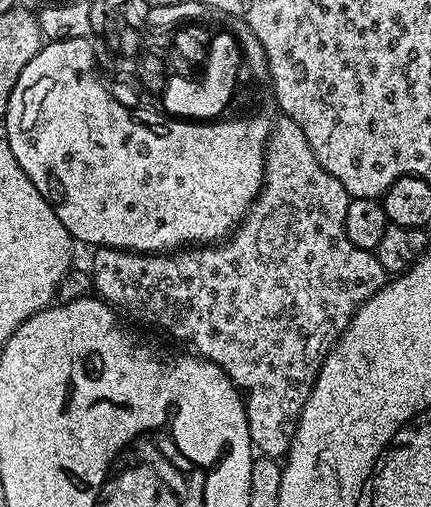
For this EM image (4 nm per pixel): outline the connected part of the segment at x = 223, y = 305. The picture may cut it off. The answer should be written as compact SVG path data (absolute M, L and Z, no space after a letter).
M281 117L273 123L273 132L269 135L269 140L265 146L265 181L261 191L257 195L255 202L250 205L248 213L241 218L241 222L233 228L231 234L224 241L218 242L216 245L197 245L192 249L178 249L172 253L142 253L140 251L120 251L114 247L99 247L92 252L93 254L93 287L98 296L104 299L106 303L112 305L118 312L124 313L126 311L129 315L134 315L141 323L150 323L153 327L162 327L165 331L170 331L177 339L182 339L185 343L190 343L192 350L200 355L203 359L209 359L215 365L219 365L227 373L227 377L231 377L231 381L243 392L245 400L245 412L247 413L247 421L245 427L248 430L254 448L262 456L270 459L280 460L282 457L288 455L291 449L291 441L295 437L295 429L297 428L297 419L303 413L303 405L307 401L307 397L311 393L311 389L317 380L319 369L323 365L323 361L327 357L327 353L337 343L339 338L347 329L347 325L355 317L355 313L362 307L368 299L375 297L375 293L379 293L379 289L385 286L387 282L387 273L383 269L383 265L379 265L376 254L372 251L360 251L355 245L351 245L351 241L345 232L345 222L347 221L347 205L349 204L351 196L347 193L347 189L343 189L343 185L339 185L339 181L335 177L331 177L327 173L327 169L323 169L323 165L319 165L319 161L315 157L315 153L311 149L311 145L307 141L307 137L303 133L303 129L299 129L299 125L291 118Z

